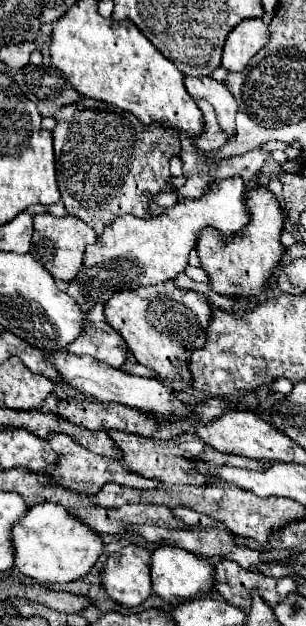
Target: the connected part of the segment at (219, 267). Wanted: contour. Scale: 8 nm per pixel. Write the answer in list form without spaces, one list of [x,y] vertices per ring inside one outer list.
[[[256,187],[248,191],[246,207],[252,219],[240,233],[236,233],[228,241],[222,241],[214,229],[202,229],[196,245],[200,267],[208,273],[210,279],[208,285],[212,287],[212,291],[234,299],[248,299],[262,295],[268,287],[272,271],[278,267],[284,255],[284,245],[280,243],[284,219],[276,197],[268,189]]]

